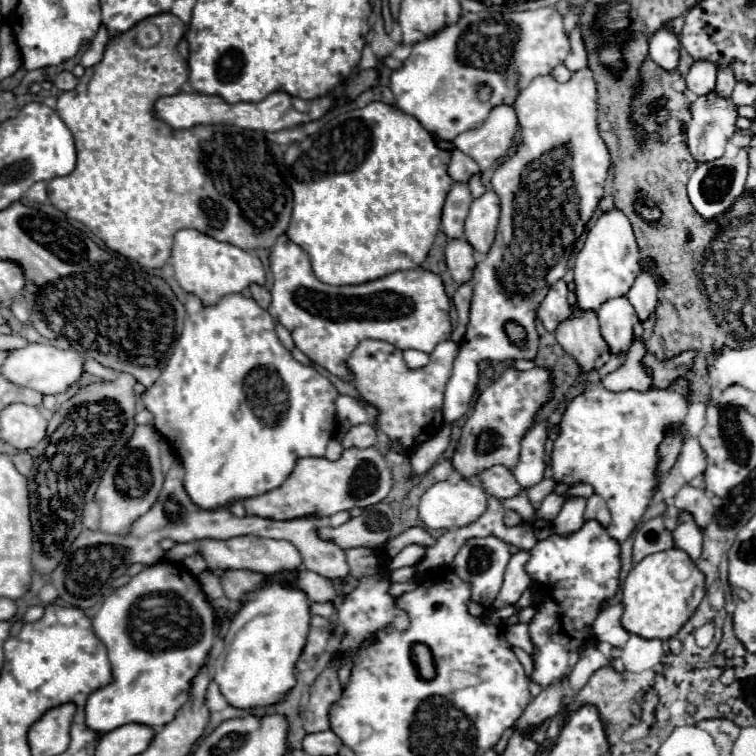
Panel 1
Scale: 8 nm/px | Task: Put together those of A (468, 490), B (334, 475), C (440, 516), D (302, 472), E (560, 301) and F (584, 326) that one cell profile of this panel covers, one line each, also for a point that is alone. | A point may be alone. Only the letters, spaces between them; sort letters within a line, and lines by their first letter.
A C
B D
E
F

